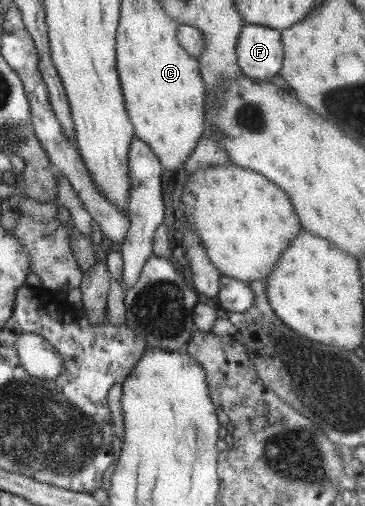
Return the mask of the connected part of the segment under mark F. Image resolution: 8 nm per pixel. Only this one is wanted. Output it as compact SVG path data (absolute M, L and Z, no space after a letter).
M244 24L235 43L235 56L243 75L269 82L279 73L284 61L280 31Z

